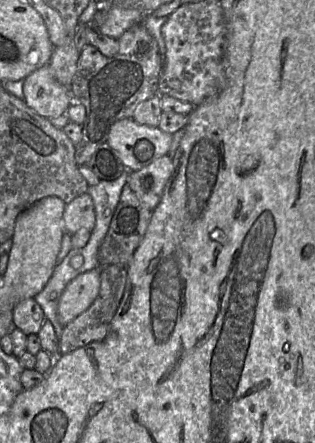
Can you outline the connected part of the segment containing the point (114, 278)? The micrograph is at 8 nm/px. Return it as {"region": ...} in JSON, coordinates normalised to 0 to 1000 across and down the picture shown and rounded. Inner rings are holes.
{"region":[[[346,598],[317,607],[317,655],[289,691],[203,736],[190,765],[190,797],[219,799],[289,772],[327,767],[349,743],[352,725],[394,668],[403,639],[403,607],[390,598]]]}

